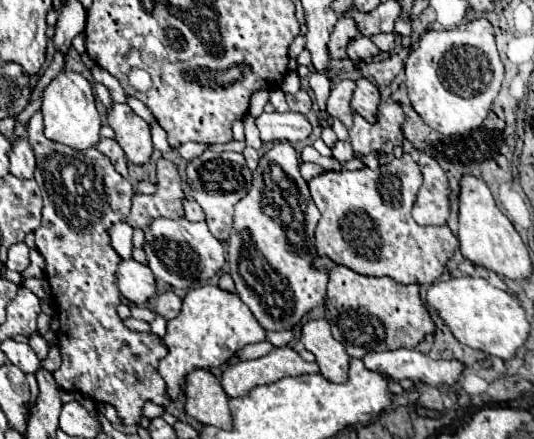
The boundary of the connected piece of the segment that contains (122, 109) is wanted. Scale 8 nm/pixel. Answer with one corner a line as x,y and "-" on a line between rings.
113,102
107,110
107,124
115,132
115,140
123,148
125,156
133,164
145,164
149,162
149,156
153,152
153,142
149,134
149,124
139,118
129,104
117,104

